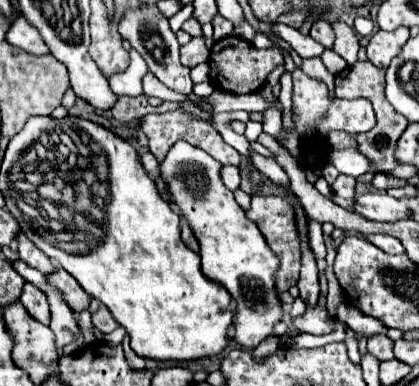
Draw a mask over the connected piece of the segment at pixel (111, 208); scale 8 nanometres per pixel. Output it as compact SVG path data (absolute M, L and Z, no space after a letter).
M67 116L82 143L88 147L93 155L90 163L96 168L100 163L106 163L109 167L109 191L111 191L111 203L105 207L107 211L107 223L105 229L105 241L93 249L89 255L71 255L62 249L47 242L36 231L25 228L25 233L43 253L53 259L53 265L63 267L67 273L71 273L79 285L95 299L99 299L107 309L111 311L113 319L125 327L125 331L131 337L131 349L141 355L155 361L197 361L203 357L215 357L219 355L227 343L229 335L227 329L233 323L233 311L229 307L231 295L225 287L209 281L201 273L201 259L197 253L185 247L181 241L179 231L179 215L161 199L161 195L155 189L155 183L145 173L137 151L111 131L95 125L95 123L82 118Z

